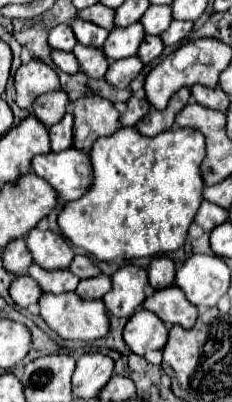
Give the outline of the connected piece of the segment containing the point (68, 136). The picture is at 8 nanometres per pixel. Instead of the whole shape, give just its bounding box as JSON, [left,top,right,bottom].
[49,112,73,152]

